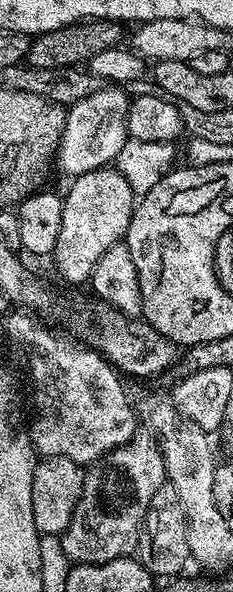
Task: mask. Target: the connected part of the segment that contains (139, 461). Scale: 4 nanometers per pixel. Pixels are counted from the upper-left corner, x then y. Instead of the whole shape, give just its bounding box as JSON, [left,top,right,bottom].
[62,438,166,564]

